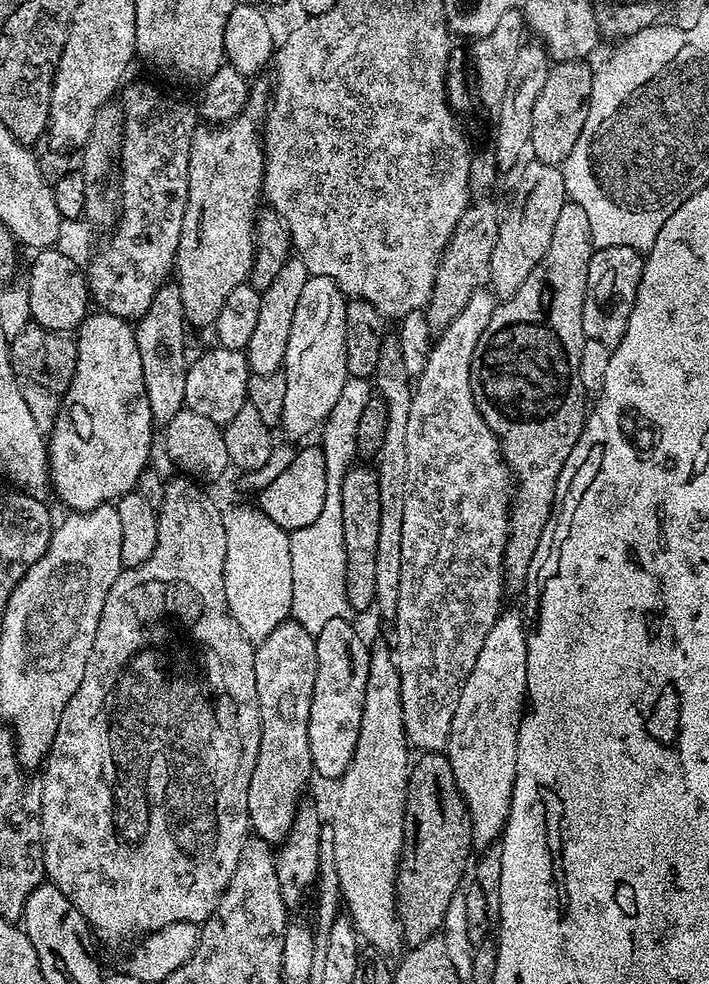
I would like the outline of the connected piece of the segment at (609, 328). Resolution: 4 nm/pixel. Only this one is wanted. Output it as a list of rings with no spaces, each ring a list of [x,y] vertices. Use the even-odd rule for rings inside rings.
[[[606,246],[593,251],[582,306],[582,330],[587,339],[602,342],[602,346],[611,349],[622,342],[622,334],[626,334],[626,326],[630,322],[630,310],[634,310],[644,261],[645,257],[630,246]]]

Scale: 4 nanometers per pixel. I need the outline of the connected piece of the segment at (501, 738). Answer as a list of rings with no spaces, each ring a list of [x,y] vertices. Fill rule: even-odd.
[[[514,608],[503,609],[489,634],[482,642],[481,653],[473,670],[460,687],[460,697],[454,710],[454,722],[450,726],[450,738],[446,755],[454,770],[458,790],[464,795],[468,813],[472,819],[472,843],[477,849],[484,850],[501,839],[504,824],[508,821],[512,805],[512,787],[516,777],[518,762],[518,742],[520,726],[526,715],[528,683],[526,682],[526,659],[529,654],[530,634],[524,624],[523,616]]]

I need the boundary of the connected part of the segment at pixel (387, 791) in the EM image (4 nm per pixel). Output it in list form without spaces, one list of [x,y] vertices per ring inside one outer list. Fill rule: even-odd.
[[[373,643],[370,648],[370,674],[366,682],[366,702],[362,706],[362,726],[358,730],[358,746],[346,774],[335,785],[336,809],[330,823],[334,830],[334,862],[343,905],[356,929],[359,939],[369,949],[385,958],[396,958],[405,947],[404,931],[396,907],[396,871],[400,865],[400,851],[404,845],[404,807],[408,793],[410,745],[404,733],[400,675],[396,669],[394,652],[384,644]]]

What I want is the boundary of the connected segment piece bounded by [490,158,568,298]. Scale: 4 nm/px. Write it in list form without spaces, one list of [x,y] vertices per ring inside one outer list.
[[[532,158],[519,172],[520,181],[516,184],[512,205],[508,212],[506,208],[503,213],[498,230],[498,246],[494,246],[494,258],[490,258],[490,288],[500,298],[507,298],[516,292],[518,286],[530,278],[538,262],[542,262],[546,250],[550,250],[558,214],[568,200],[564,173],[557,165]]]

